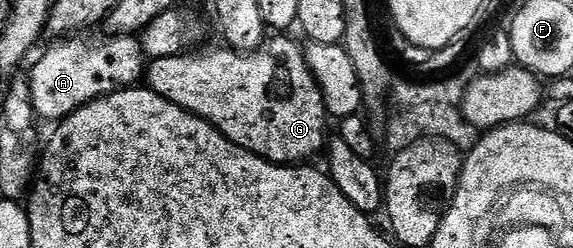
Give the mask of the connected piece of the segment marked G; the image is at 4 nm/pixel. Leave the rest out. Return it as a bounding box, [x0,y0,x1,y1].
[147,46,327,164]

